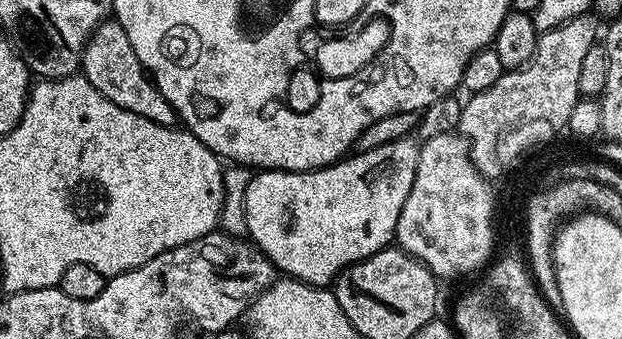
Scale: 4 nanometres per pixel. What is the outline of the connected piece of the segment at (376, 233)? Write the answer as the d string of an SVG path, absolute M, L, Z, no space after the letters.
M413 136L372 147L366 153L347 155L322 169L307 173L288 173L268 169L253 174L246 188L246 233L249 240L267 257L279 274L304 281L307 285L326 287L349 265L360 263L395 240L396 223L404 211L404 199L416 179L419 142Z

